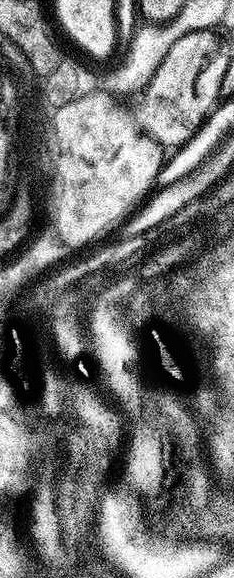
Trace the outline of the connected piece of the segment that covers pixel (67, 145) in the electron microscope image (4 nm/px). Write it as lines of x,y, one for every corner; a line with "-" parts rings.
96,91
74,102
58,104
52,114
51,137
57,140
55,177
60,188
57,222
62,246
92,246
106,234
105,225
116,230
150,196
149,188
157,185
163,146
144,133
137,126
136,116
120,103
114,94

